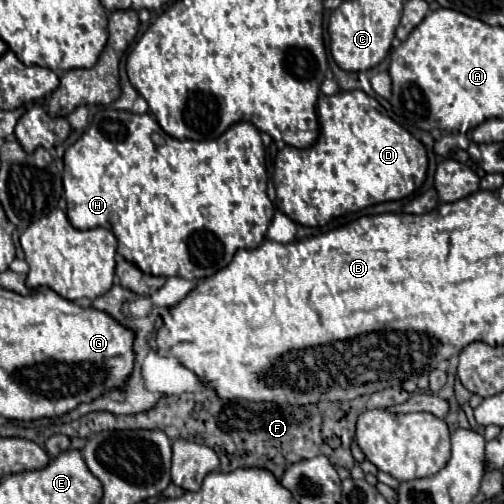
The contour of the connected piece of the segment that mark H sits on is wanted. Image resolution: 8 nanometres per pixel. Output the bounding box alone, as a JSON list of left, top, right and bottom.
[63,109,275,279]

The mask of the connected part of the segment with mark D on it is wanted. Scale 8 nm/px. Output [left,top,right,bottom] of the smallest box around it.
[275,91,427,227]

